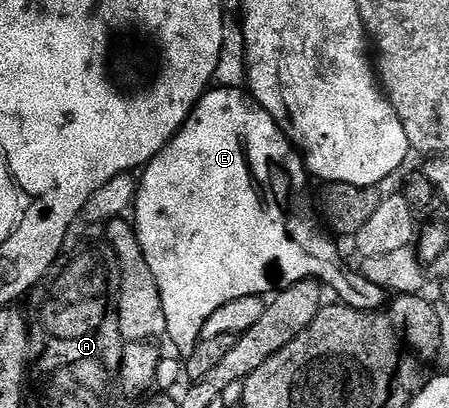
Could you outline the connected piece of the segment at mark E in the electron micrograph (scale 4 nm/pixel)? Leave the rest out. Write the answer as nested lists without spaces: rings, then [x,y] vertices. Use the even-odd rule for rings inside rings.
[[[215,86],[213,89],[207,90],[202,100],[197,103],[190,116],[184,121],[182,128],[172,137],[169,145],[154,160],[146,164],[138,179],[138,195],[134,198],[132,222],[138,233],[144,257],[148,261],[148,269],[152,269],[152,277],[156,277],[156,285],[160,289],[160,297],[164,301],[166,335],[174,342],[176,349],[174,351],[179,356],[185,357],[194,352],[195,342],[202,338],[204,321],[208,321],[208,317],[212,317],[212,313],[216,313],[216,309],[220,309],[220,305],[228,305],[228,301],[236,301],[236,297],[252,297],[253,295],[266,297],[281,288],[291,287],[294,283],[305,279],[317,279],[329,290],[331,287],[338,294],[335,296],[352,309],[380,311],[387,306],[388,292],[380,289],[380,285],[376,285],[374,280],[365,279],[361,270],[349,271],[342,264],[342,255],[338,252],[337,245],[333,243],[335,240],[324,230],[319,216],[310,215],[316,211],[316,203],[315,200],[314,203],[310,200],[310,187],[306,184],[306,179],[308,180],[306,164],[289,137],[282,132],[277,121],[259,105],[253,94],[237,87]]]

